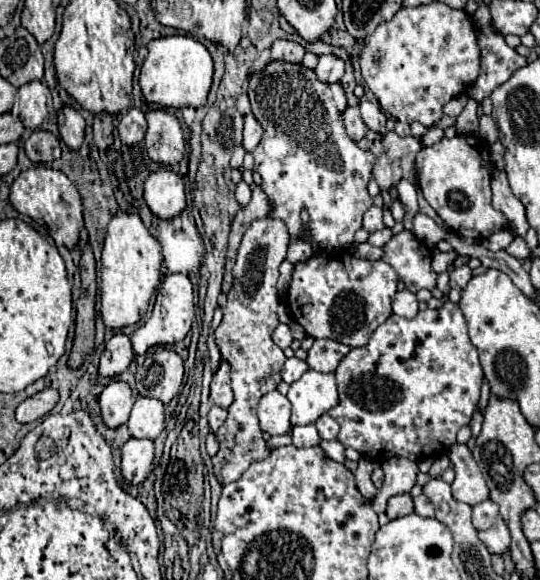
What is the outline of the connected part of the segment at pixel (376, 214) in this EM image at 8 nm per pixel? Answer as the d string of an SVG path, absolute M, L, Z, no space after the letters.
M372 205L372 207L364 213L364 229L366 229L368 233L378 231L378 229L384 229L384 221L382 221L382 217L384 217L384 209Z

